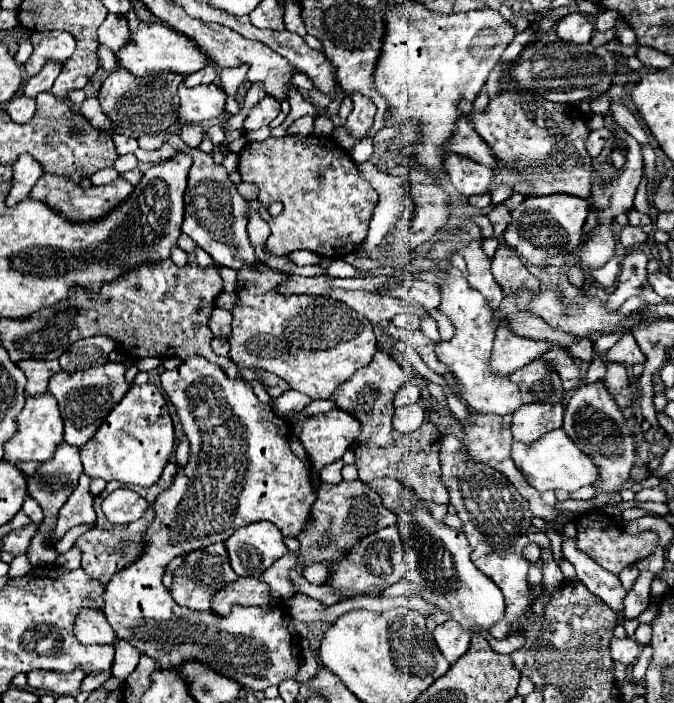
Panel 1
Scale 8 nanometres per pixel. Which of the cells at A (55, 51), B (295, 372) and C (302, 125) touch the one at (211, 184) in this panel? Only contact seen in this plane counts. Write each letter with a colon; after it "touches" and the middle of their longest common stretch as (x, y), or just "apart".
A: apart
B: touches (247, 265)
C: apart

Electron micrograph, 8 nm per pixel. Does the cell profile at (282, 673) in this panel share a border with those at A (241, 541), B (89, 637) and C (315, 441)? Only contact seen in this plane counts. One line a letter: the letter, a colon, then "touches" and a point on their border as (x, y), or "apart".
A: touches (256, 522)
B: touches (109, 624)
C: touches (291, 429)

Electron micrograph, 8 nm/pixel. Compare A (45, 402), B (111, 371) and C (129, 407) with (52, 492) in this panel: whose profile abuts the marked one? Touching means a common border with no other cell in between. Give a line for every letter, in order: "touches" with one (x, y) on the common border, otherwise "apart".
A: touches (54, 453)
B: touches (70, 444)
C: touches (80, 460)

